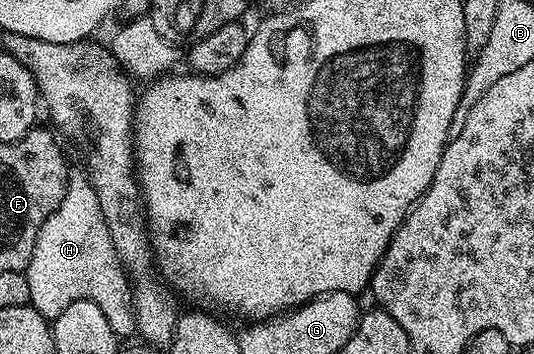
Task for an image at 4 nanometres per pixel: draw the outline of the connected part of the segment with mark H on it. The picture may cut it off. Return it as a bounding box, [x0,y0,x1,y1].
[24,171,136,337]

